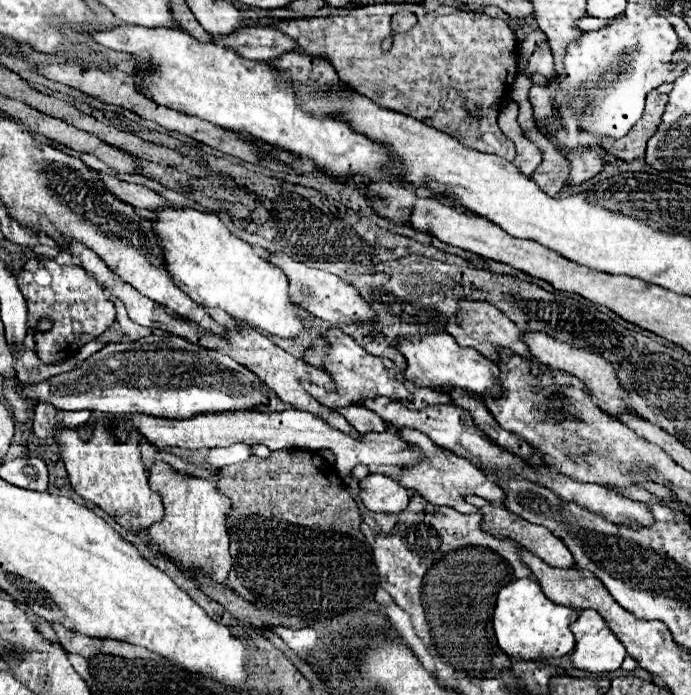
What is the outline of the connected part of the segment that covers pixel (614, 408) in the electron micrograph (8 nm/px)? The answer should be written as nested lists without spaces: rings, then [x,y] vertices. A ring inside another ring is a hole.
[[[524,333],[524,341],[528,343],[530,353],[538,361],[542,361],[542,365],[566,371],[566,373],[582,379],[588,385],[590,393],[594,395],[596,405],[600,405],[600,409],[604,409],[606,413],[610,413],[610,415],[616,417],[616,413],[620,413],[620,409],[628,409],[628,405],[626,405],[628,393],[624,393],[624,389],[620,389],[620,379],[616,377],[616,369],[612,367],[612,363],[608,363],[600,355],[584,351],[584,349],[570,347],[566,343],[560,343],[560,341],[552,339],[552,337],[548,337],[546,333]]]

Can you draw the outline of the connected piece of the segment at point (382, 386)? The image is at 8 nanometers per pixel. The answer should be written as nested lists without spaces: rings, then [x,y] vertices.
[[[328,329],[324,331],[324,337],[330,343],[330,351],[328,357],[324,361],[328,375],[334,379],[336,383],[336,391],[326,391],[322,387],[316,385],[306,385],[308,391],[312,391],[312,395],[316,395],[316,399],[330,407],[330,409],[340,409],[340,407],[350,407],[350,405],[360,405],[364,399],[372,399],[372,397],[388,397],[394,399],[400,405],[410,407],[410,393],[404,387],[404,383],[396,377],[396,365],[394,361],[386,359],[386,357],[376,357],[370,353],[364,353],[364,349],[348,335],[344,335],[340,329]]]

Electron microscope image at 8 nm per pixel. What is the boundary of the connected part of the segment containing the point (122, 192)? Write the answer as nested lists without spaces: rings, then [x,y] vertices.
[[[100,175],[100,179],[104,181],[106,189],[110,193],[114,193],[118,199],[122,201],[128,201],[130,205],[134,207],[140,207],[140,209],[160,209],[160,207],[172,207],[162,195],[150,191],[148,187],[142,187],[142,185],[132,185],[132,183],[126,183],[126,181],[120,181],[116,177],[110,177],[110,175]]]

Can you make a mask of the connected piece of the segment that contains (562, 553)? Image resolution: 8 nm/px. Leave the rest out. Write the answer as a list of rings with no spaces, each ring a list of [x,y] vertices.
[[[470,495],[466,497],[468,503],[476,505],[480,509],[480,513],[484,513],[484,529],[488,529],[490,533],[496,533],[498,537],[506,537],[506,539],[512,539],[514,543],[518,543],[520,547],[528,549],[530,553],[538,555],[544,563],[548,563],[550,567],[576,567],[576,561],[572,557],[572,553],[568,551],[568,547],[564,545],[564,541],[560,541],[550,529],[542,527],[542,525],[534,525],[522,517],[518,517],[516,513],[510,513],[506,507],[500,507],[500,505],[494,505],[490,501],[484,501],[482,497],[476,497],[476,495]]]

